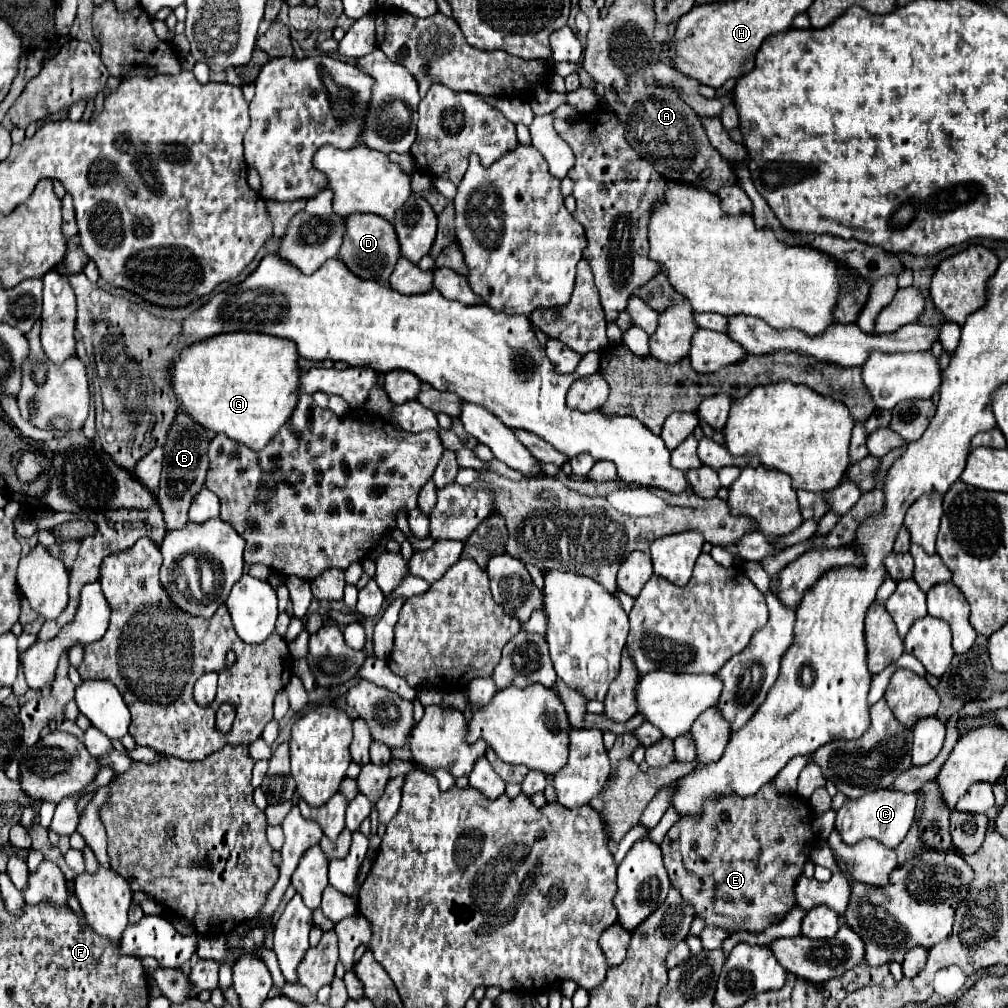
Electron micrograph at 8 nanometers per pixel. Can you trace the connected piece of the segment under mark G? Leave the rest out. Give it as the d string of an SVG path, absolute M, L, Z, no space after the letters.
M264 333L216 335L214 339L206 339L194 347L188 347L186 351L180 351L170 379L178 401L186 407L194 421L208 427L208 431L224 433L230 439L260 451L284 427L300 399L302 369L298 359L300 355L296 343L290 343L288 339L278 339Z

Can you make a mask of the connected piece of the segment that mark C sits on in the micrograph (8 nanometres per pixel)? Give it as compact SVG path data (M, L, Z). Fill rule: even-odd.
M882 789L882 791L874 791L870 795L862 795L862 799L850 799L844 807L838 809L836 829L842 837L842 841L848 845L854 845L866 837L872 837L872 839L880 841L884 847L894 849L906 837L906 833L914 821L918 797L920 797L920 791L904 793L904 791L894 791L894 789Z

